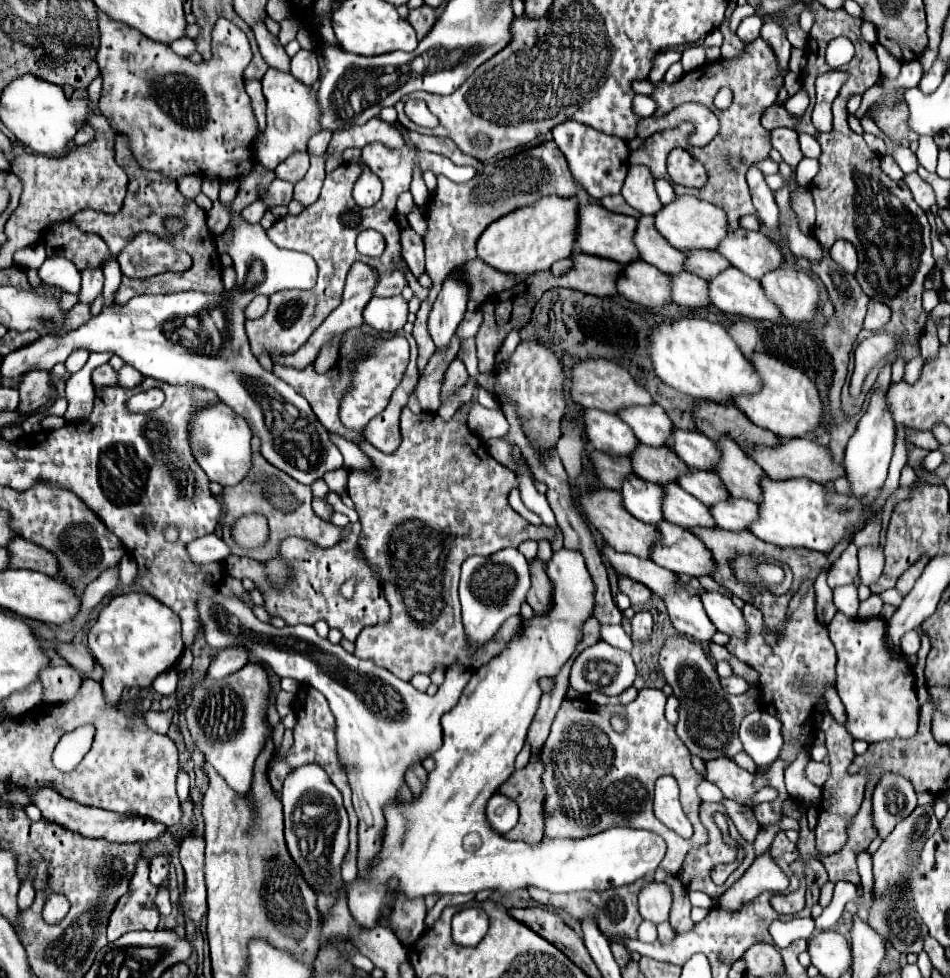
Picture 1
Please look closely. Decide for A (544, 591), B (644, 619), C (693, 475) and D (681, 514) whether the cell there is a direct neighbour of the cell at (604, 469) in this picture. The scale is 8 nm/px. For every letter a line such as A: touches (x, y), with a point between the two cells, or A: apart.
A: apart
B: apart
C: apart
D: apart

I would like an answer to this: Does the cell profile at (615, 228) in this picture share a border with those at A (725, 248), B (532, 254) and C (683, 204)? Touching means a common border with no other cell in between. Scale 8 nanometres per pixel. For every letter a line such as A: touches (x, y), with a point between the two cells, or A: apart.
A: apart
B: touches (576, 224)
C: apart

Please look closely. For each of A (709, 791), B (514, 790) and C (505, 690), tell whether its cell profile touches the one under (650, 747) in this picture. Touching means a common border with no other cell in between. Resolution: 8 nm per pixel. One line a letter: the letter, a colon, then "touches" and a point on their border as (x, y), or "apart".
A: touches (698, 792)
B: touches (544, 793)
C: touches (618, 826)

